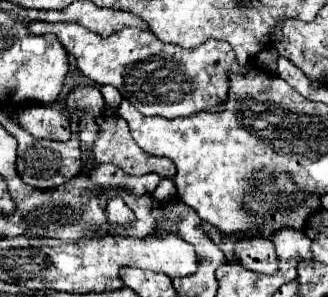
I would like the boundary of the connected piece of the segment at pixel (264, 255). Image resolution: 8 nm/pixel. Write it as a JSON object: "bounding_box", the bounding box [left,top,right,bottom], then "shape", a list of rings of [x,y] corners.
{"bounding_box":[234,236,278,274],"shape":[[[262,236],[238,240],[234,246],[234,254],[244,268],[254,270],[254,272],[272,274],[278,268],[272,242],[268,238],[262,238]]]}

